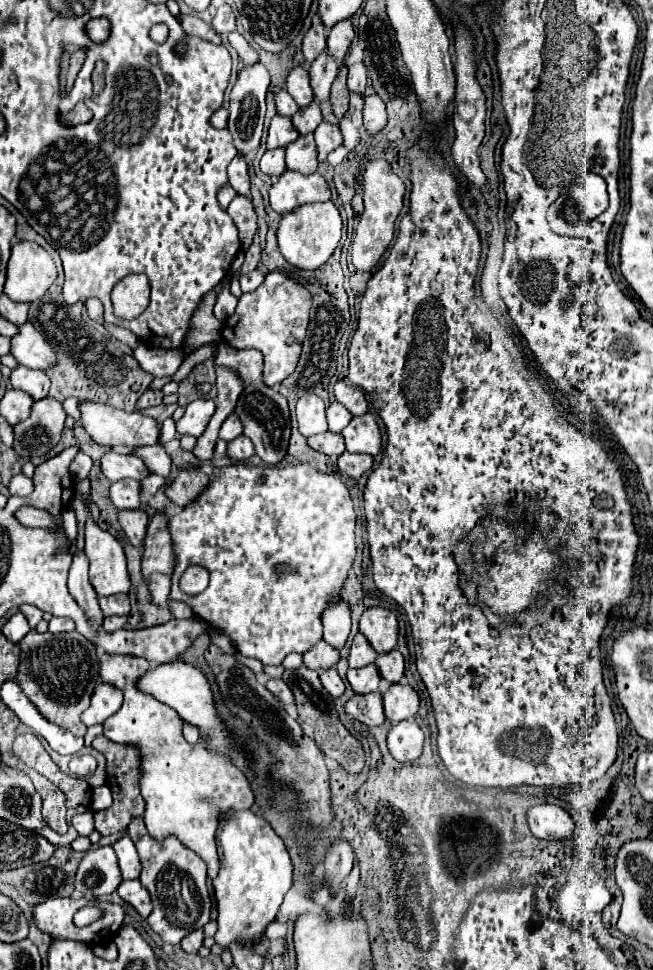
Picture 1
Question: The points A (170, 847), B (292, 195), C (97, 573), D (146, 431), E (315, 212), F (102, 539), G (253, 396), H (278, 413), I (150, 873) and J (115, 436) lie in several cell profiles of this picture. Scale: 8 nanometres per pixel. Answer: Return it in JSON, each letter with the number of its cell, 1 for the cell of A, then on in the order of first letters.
{"A":1,"B":2,"C":3,"D":4,"E":5,"F":3,"G":6,"H":6,"I":1,"J":4}

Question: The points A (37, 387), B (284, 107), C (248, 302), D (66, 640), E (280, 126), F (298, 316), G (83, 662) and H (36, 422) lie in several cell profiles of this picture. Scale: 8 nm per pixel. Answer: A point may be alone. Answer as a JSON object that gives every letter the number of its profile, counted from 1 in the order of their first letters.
{"A":1,"B":2,"C":3,"D":4,"E":5,"F":3,"G":4,"H":6}

